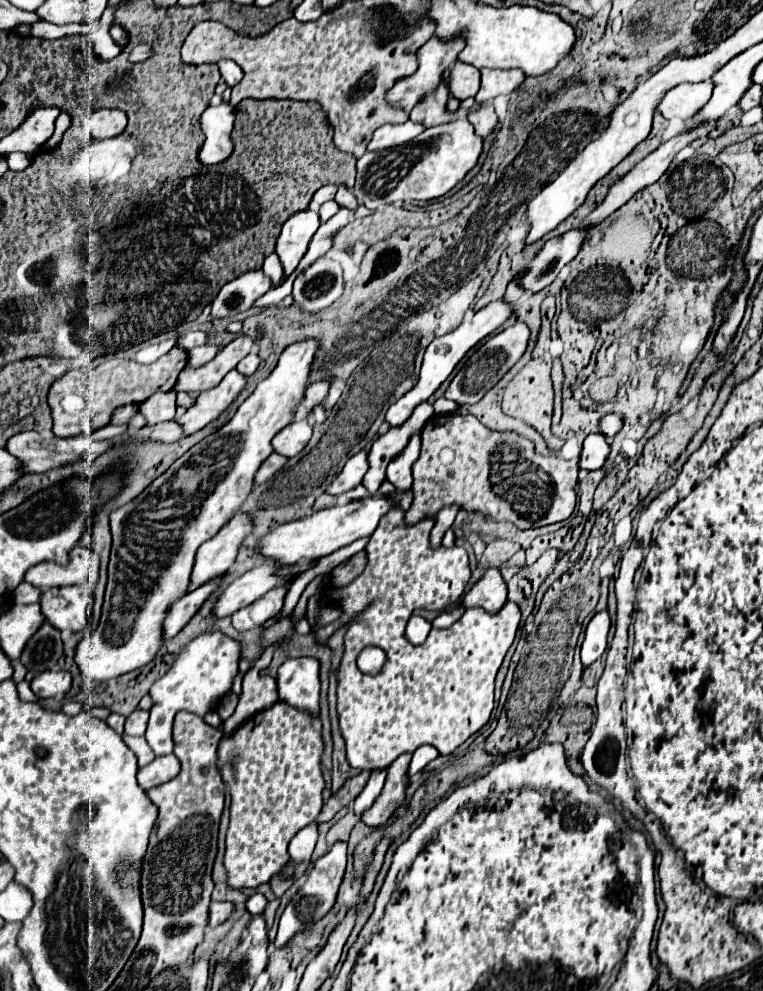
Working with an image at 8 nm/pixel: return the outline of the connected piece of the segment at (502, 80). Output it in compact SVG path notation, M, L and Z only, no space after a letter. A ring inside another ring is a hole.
M481 69L481 89L475 95L475 101L485 103L495 99L497 95L511 95L523 83L523 79L525 75L519 69Z

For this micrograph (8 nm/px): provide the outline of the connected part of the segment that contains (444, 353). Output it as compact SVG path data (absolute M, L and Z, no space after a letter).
M499 299L499 301L491 303L491 305L487 305L485 309L477 311L473 317L467 317L467 319L465 319L457 329L453 329L451 333L447 333L447 335L443 335L443 337L437 337L437 339L427 347L427 351L425 351L425 359L423 359L423 367L421 367L417 385L415 385L411 391L407 391L397 403L393 403L393 405L389 407L389 411L387 411L387 415L385 415L385 423L389 423L389 427L399 427L399 425L403 425L403 423L411 417L413 409L415 409L419 403L425 403L425 401L441 387L441 383L451 375L451 371L455 369L455 365L459 363L459 359L463 359L465 353L467 353L471 347L475 347L481 339L485 339L487 335L491 335L491 333L493 333L501 323L505 323L509 317L511 317L511 307L509 307L507 303L503 303L503 299Z

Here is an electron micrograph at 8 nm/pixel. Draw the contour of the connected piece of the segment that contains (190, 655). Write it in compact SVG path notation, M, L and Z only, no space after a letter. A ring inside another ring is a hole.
M205 631L203 635L189 641L183 647L183 651L179 653L179 657L173 661L173 665L167 669L167 673L159 681L153 683L153 687L149 691L149 695L153 699L153 707L151 707L151 717L149 717L145 739L157 757L173 753L171 727L173 727L173 717L177 711L191 711L191 713L203 717L207 711L215 709L219 699L225 695L217 709L221 723L233 715L239 697L229 691L231 691L233 677L239 671L239 667L237 667L239 657L241 657L239 653L241 653L239 643L235 643L221 631Z

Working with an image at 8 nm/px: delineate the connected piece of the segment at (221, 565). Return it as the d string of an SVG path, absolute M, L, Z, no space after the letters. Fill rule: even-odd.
M235 515L211 541L205 541L195 555L195 565L191 573L191 589L187 593L199 589L201 585L223 575L235 561L237 549L245 535L253 529L249 517Z

